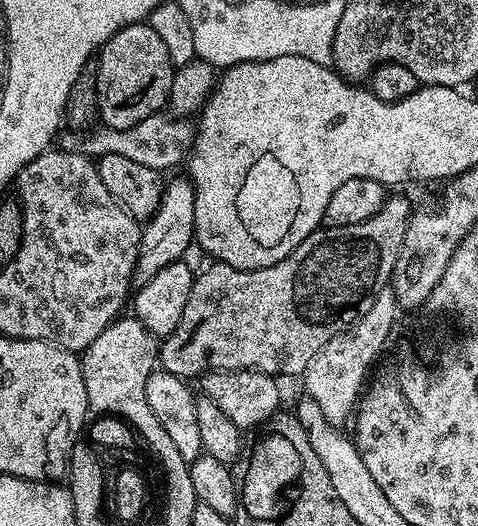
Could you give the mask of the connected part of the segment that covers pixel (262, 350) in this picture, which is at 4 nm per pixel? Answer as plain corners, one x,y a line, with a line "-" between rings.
389,197
367,221
311,232
287,258
275,261
275,265
244,271
226,263
210,262
206,271
196,272
179,325
160,344
160,366
186,381
196,380
210,371
242,369
262,371
274,377
304,376
307,365
311,365
311,357
315,357
331,337
367,313
371,301
375,301
381,288
392,280
410,214
407,200

